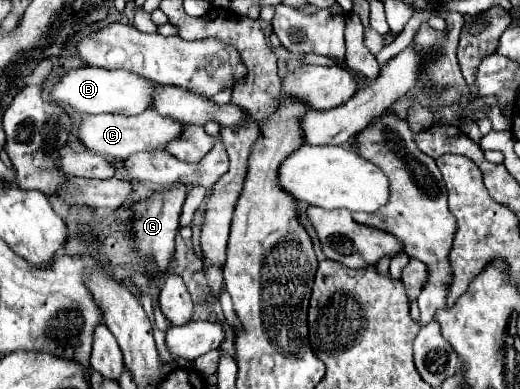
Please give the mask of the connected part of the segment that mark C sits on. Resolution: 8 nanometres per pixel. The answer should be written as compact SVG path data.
M147 109L141 115L125 117L125 115L85 115L79 123L79 141L83 147L95 155L125 159L131 153L161 149L167 141L179 137L181 123L171 117L161 117L153 109Z

